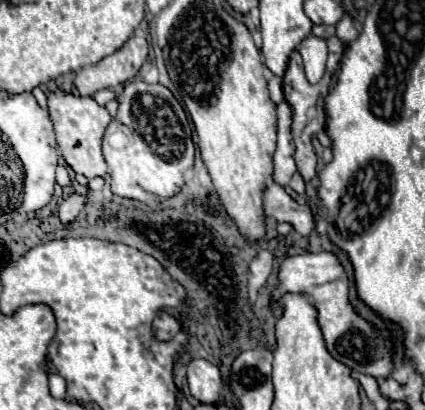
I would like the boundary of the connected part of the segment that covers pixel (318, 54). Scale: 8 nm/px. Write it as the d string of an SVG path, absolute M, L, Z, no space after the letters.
M306 37L300 45L298 51L304 59L304 71L306 71L306 79L310 83L318 83L324 75L326 69L326 41L320 37Z

